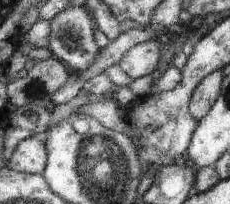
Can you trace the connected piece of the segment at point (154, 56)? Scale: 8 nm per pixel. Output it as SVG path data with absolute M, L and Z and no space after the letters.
M150 40L140 43L135 49L132 49L120 66L132 78L140 80L140 78L156 72L160 58L162 58L162 50L160 50L159 40Z

